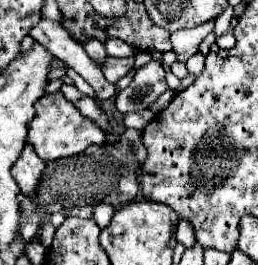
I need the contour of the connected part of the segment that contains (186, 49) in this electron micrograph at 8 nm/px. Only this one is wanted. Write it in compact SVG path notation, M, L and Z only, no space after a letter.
M214 21L210 23L204 23L196 29L184 29L184 31L176 31L170 35L170 41L172 41L172 51L176 53L178 61L180 63L186 63L196 51L198 51L198 45L204 41L204 37L208 33L212 33L214 29Z

